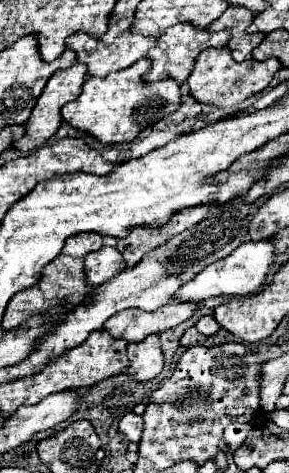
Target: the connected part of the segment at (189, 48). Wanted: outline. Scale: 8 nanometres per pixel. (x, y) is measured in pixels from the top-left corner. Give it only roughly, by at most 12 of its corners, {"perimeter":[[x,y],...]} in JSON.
{"perimeter":[[178,23],[148,51],[144,81],[188,79],[206,47],[222,47],[228,31]]}

